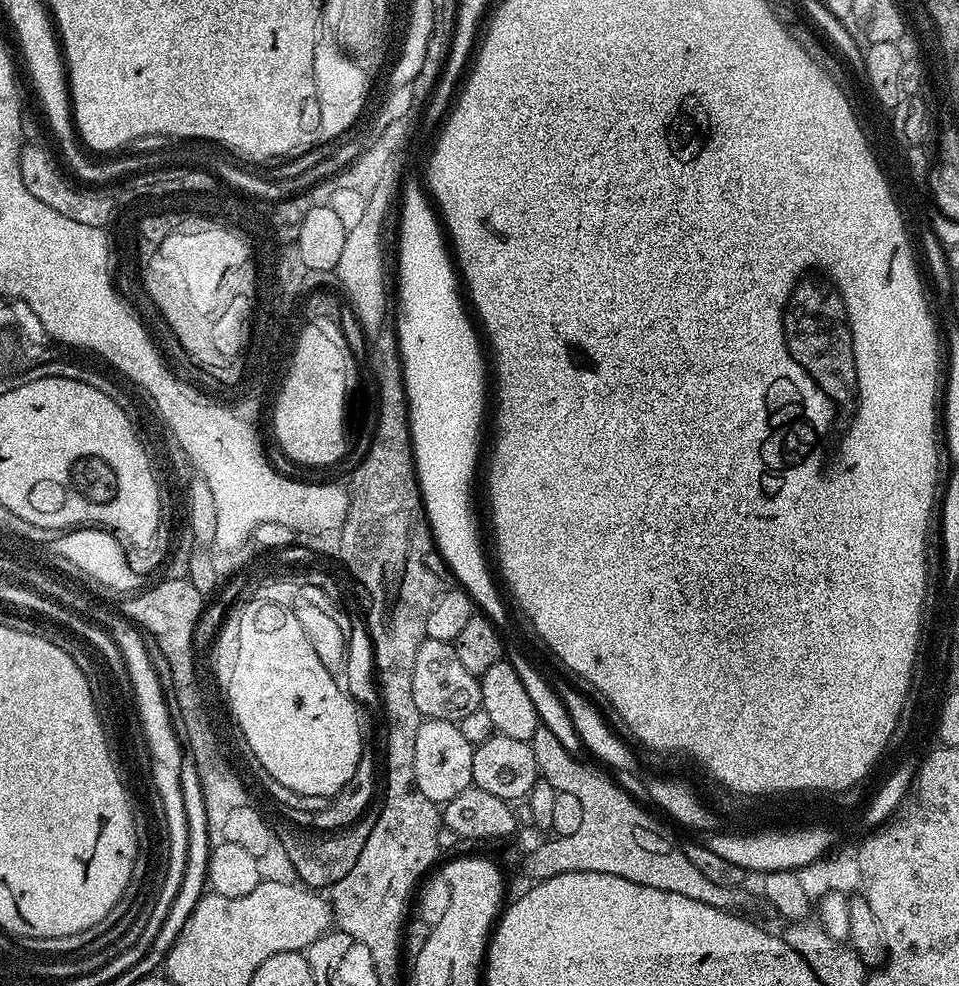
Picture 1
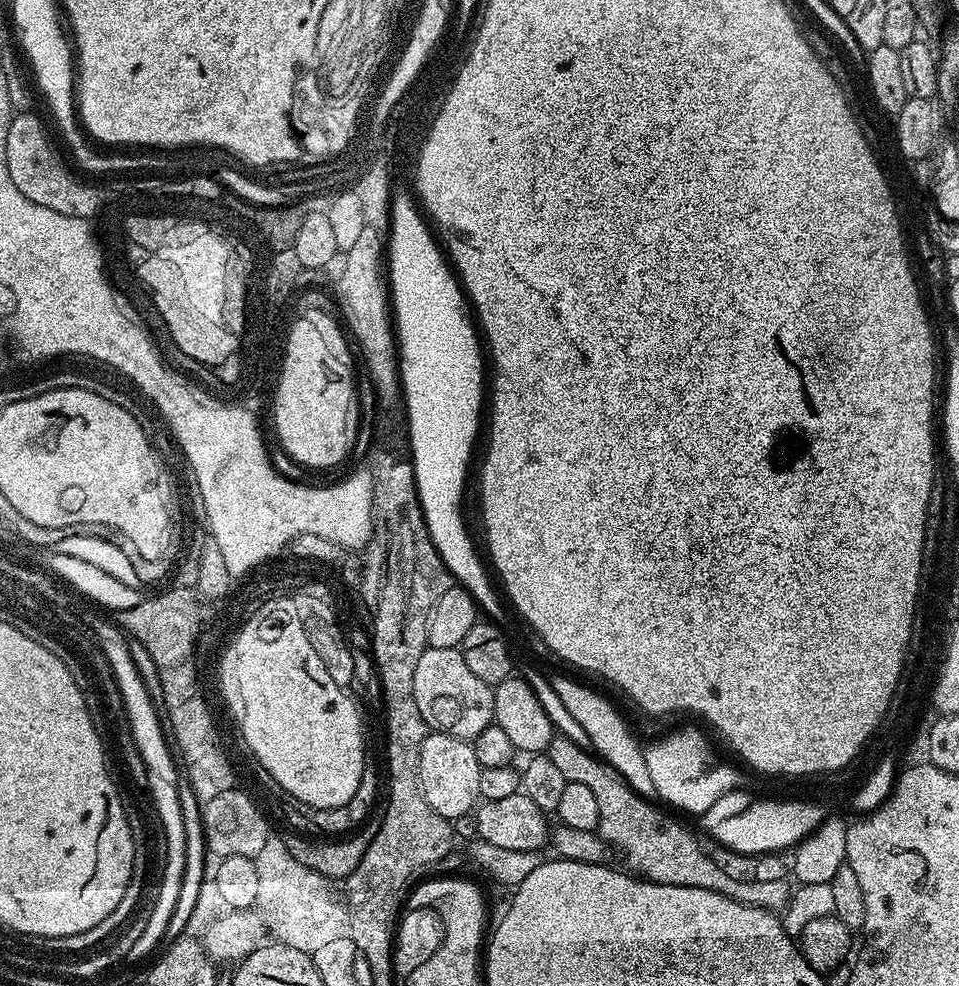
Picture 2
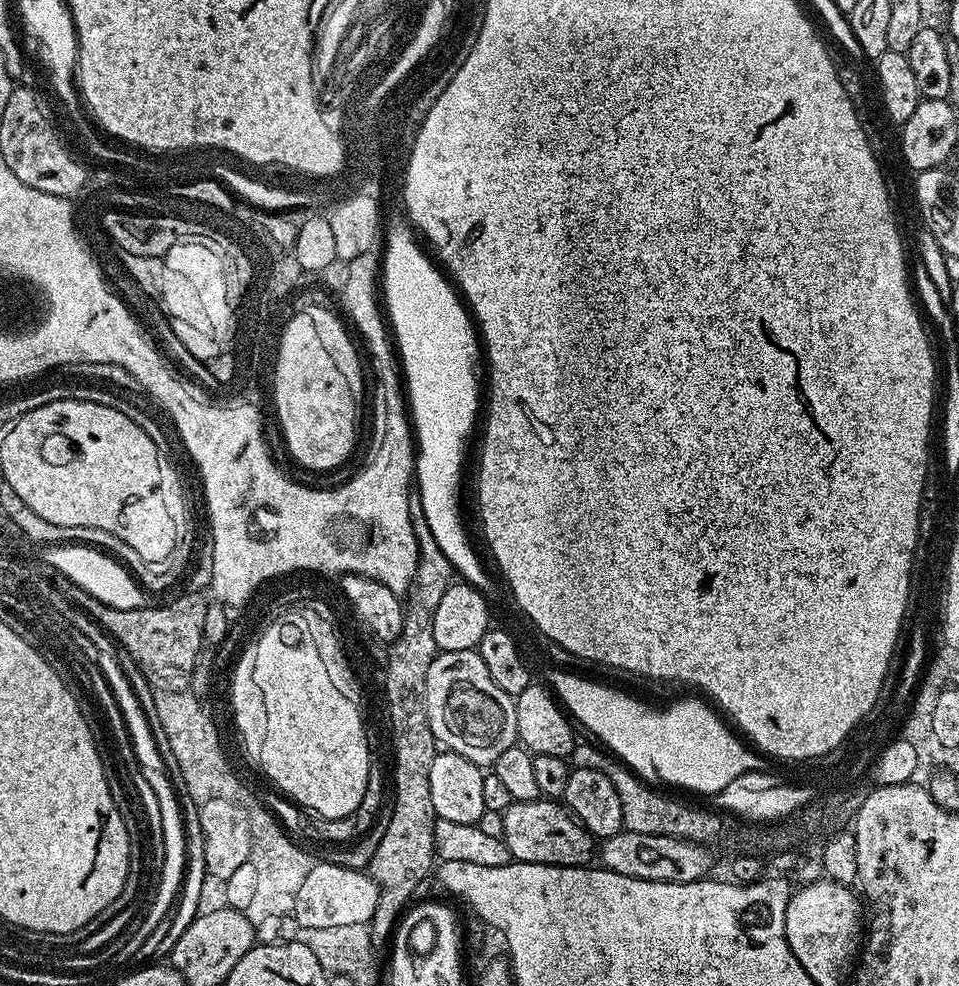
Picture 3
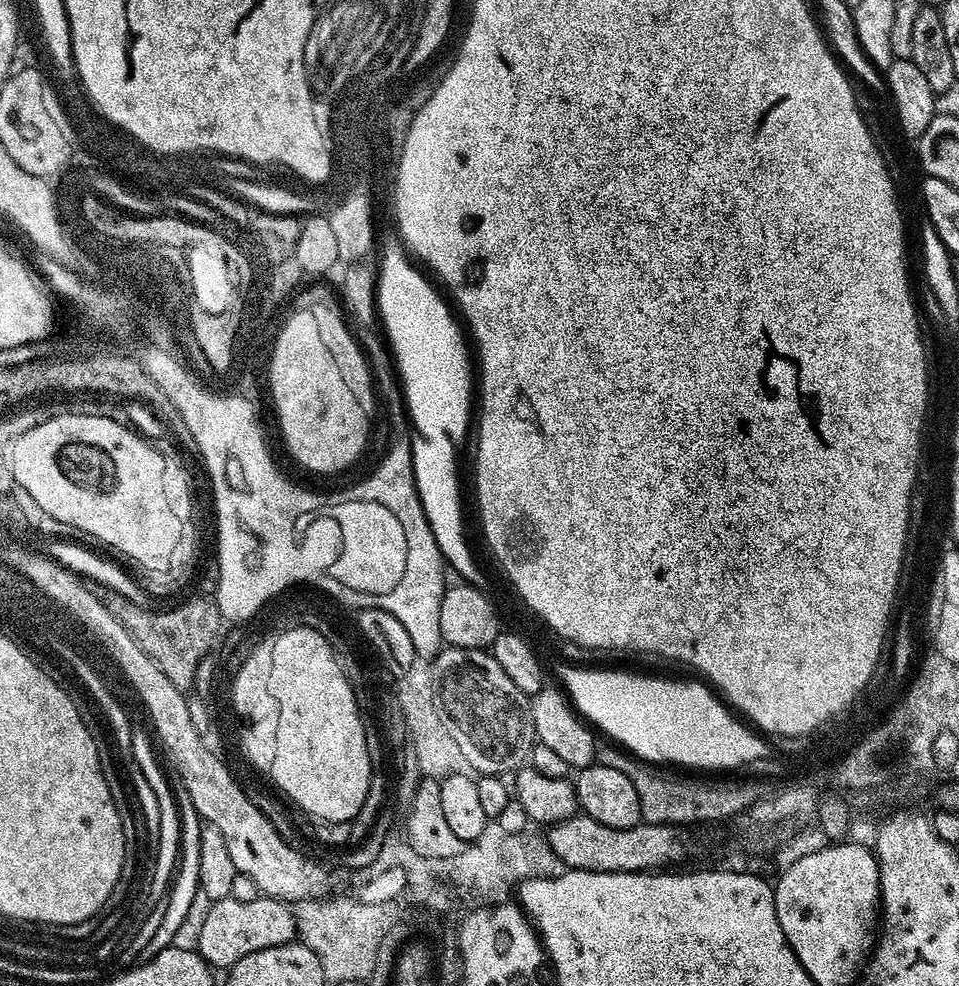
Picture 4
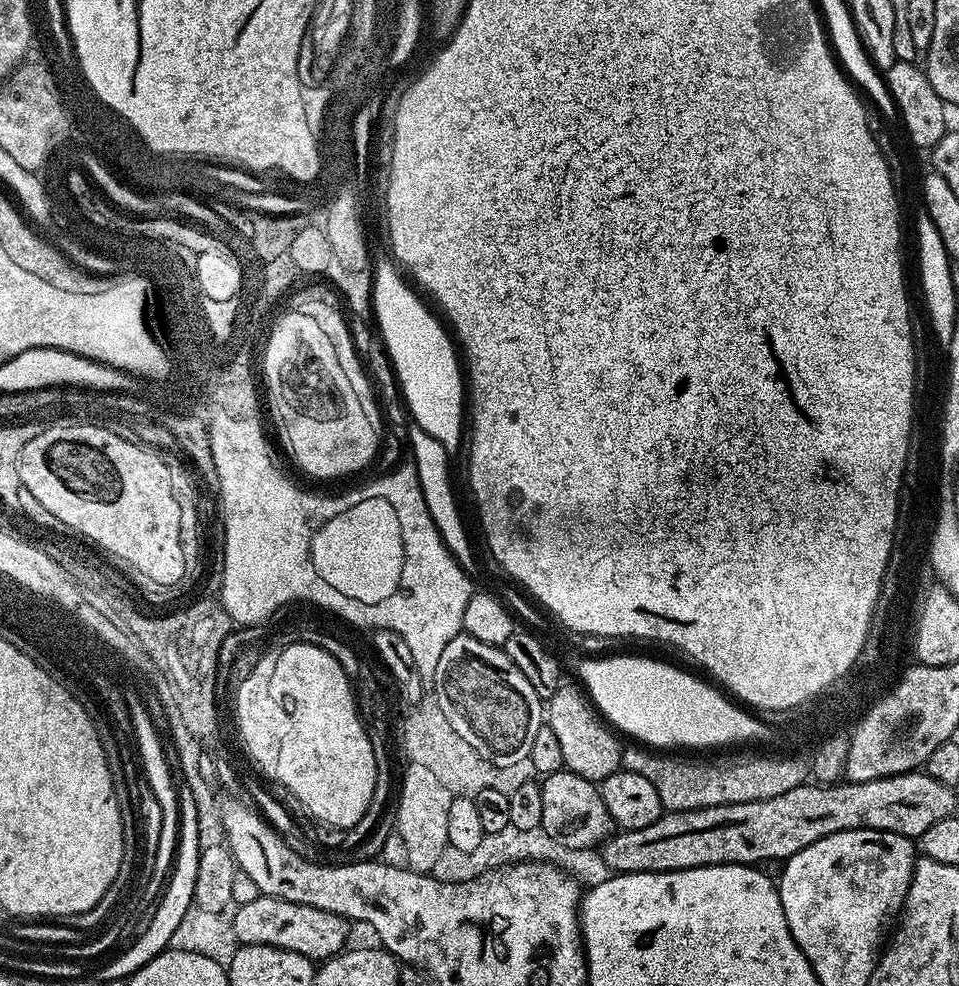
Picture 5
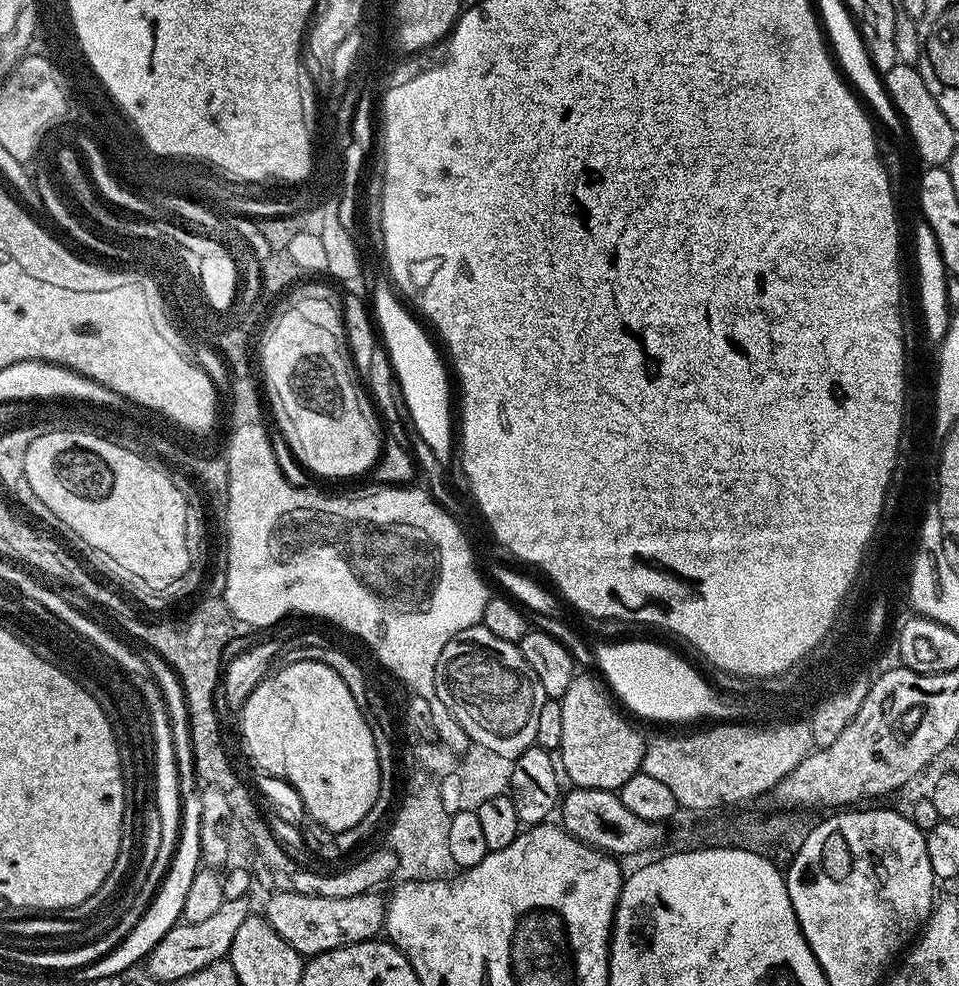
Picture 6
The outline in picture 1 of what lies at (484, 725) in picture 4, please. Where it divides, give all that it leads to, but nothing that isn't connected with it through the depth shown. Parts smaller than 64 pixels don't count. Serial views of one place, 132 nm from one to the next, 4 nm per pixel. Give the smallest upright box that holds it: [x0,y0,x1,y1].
[414,638,481,722]

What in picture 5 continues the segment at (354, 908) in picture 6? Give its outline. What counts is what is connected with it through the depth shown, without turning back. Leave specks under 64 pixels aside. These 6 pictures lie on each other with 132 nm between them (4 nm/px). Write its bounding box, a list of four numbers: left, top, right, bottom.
[230,894,350,962]

